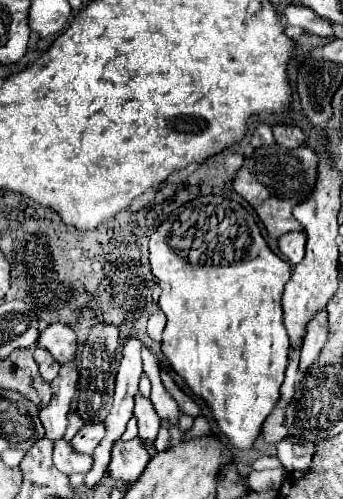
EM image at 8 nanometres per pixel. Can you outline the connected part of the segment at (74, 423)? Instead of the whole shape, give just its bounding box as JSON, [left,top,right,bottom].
[63,411,85,441]

